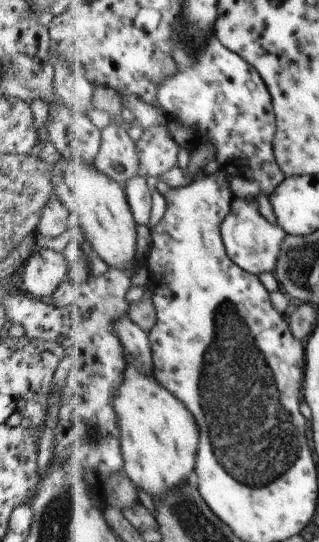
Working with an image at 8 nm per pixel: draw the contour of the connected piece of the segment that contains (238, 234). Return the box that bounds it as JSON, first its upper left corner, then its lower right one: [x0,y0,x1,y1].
[223,198,288,276]

